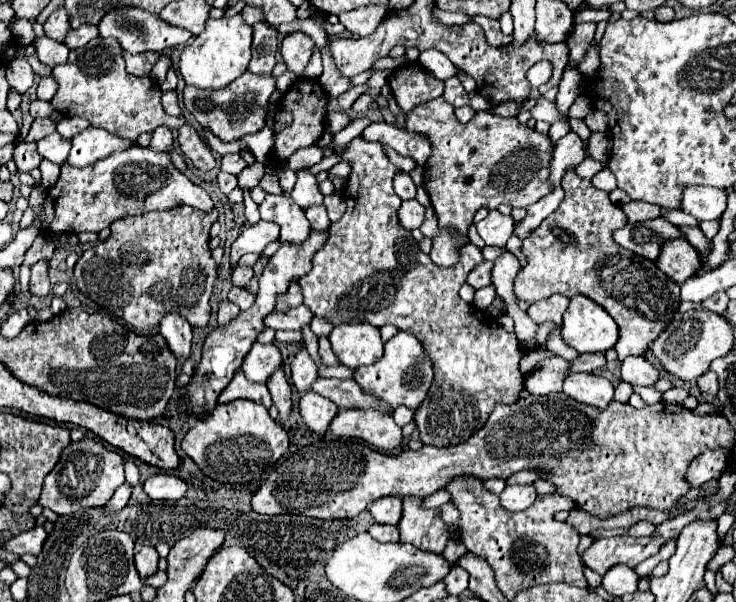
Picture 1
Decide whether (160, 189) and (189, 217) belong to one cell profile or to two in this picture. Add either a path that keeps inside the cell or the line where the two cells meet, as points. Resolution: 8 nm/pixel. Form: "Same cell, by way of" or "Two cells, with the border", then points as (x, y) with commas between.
Two cells, with the border (115, 220), (125, 218), (128, 215), (146, 214), (152, 211), (171, 211), (173, 208), (184, 205), (198, 208), (203, 212), (210, 212), (215, 207)

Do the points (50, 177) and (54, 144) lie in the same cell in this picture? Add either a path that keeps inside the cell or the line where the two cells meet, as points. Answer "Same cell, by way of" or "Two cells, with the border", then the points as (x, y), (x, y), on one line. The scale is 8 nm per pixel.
Two cells, with the border (44, 159), (51, 161), (53, 164), (60, 165)

